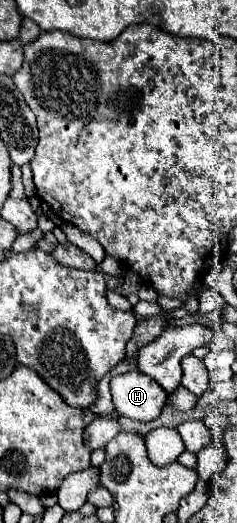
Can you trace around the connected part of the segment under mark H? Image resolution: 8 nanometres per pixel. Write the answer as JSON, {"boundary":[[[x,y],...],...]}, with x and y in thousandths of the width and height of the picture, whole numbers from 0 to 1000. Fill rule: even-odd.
{"boundary":[[[540,709],[473,721],[464,751],[498,793],[574,805],[658,801],[709,759],[709,751],[641,721],[591,709]]]}

